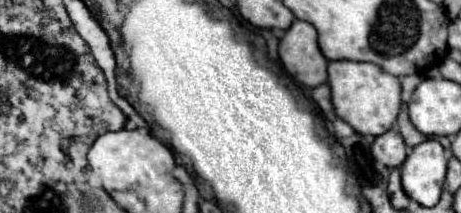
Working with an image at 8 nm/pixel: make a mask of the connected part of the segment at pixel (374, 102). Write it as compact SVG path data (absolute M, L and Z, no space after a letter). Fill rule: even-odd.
M328 62L328 86L332 90L332 104L336 116L348 122L358 134L384 134L394 124L402 106L400 80L370 62Z

